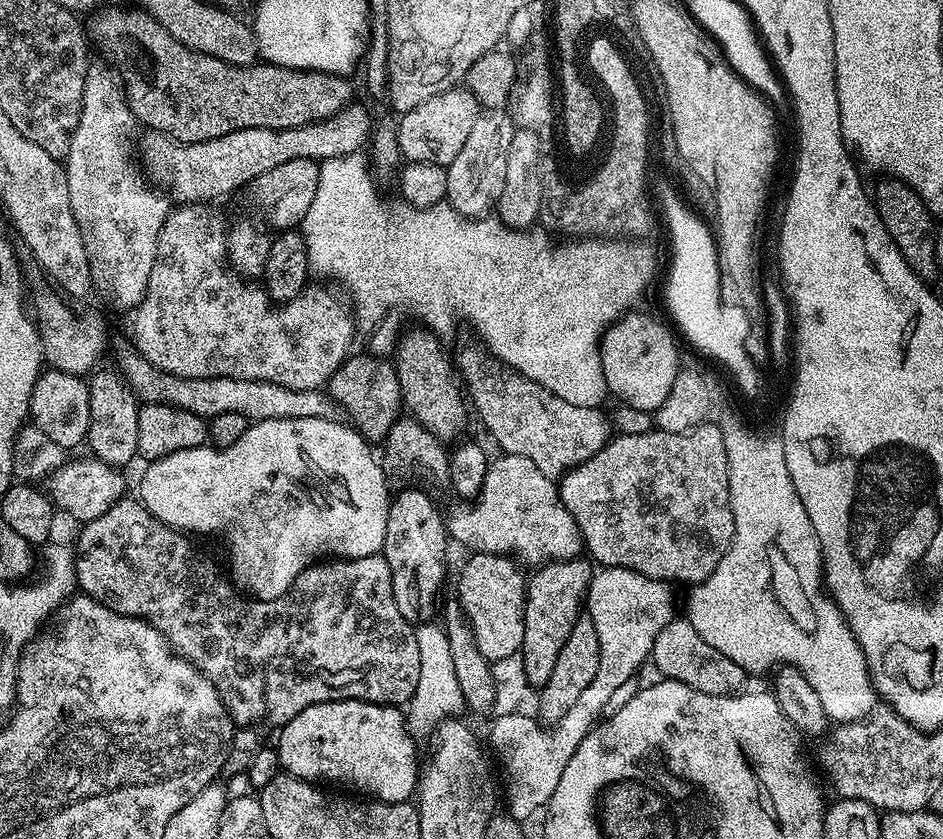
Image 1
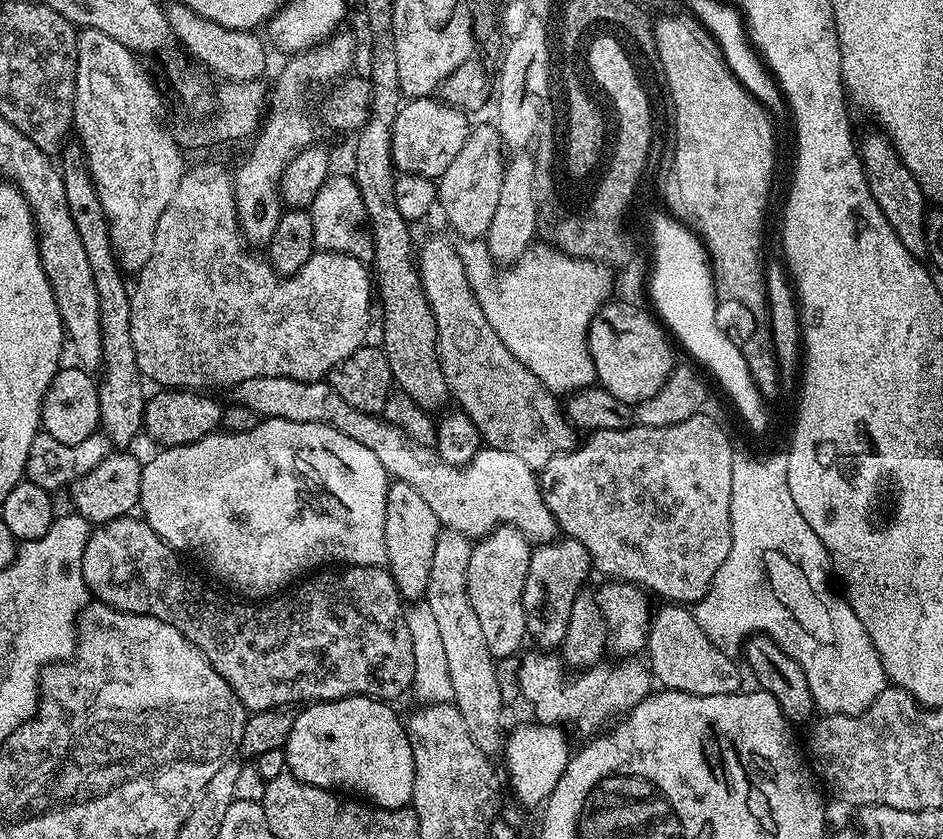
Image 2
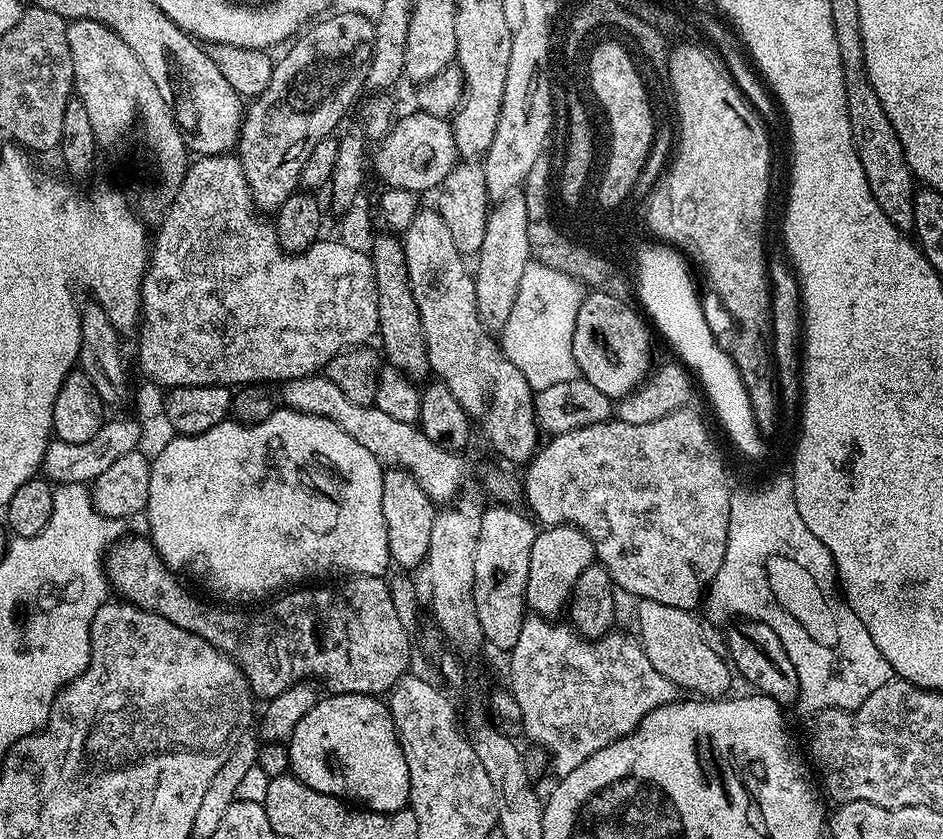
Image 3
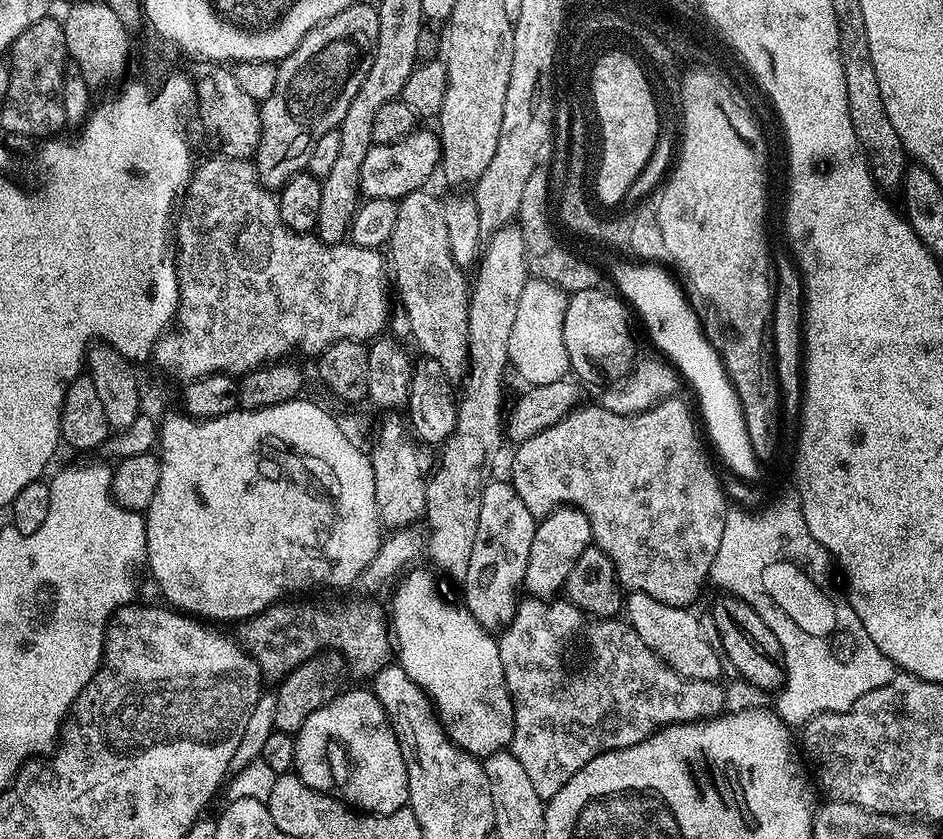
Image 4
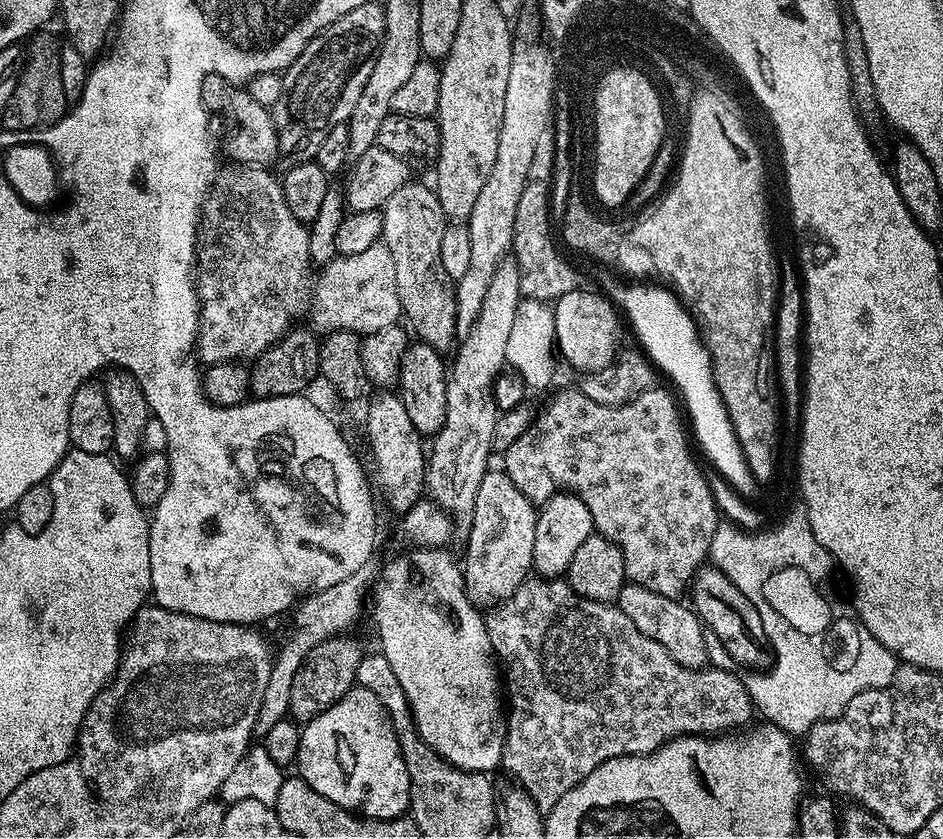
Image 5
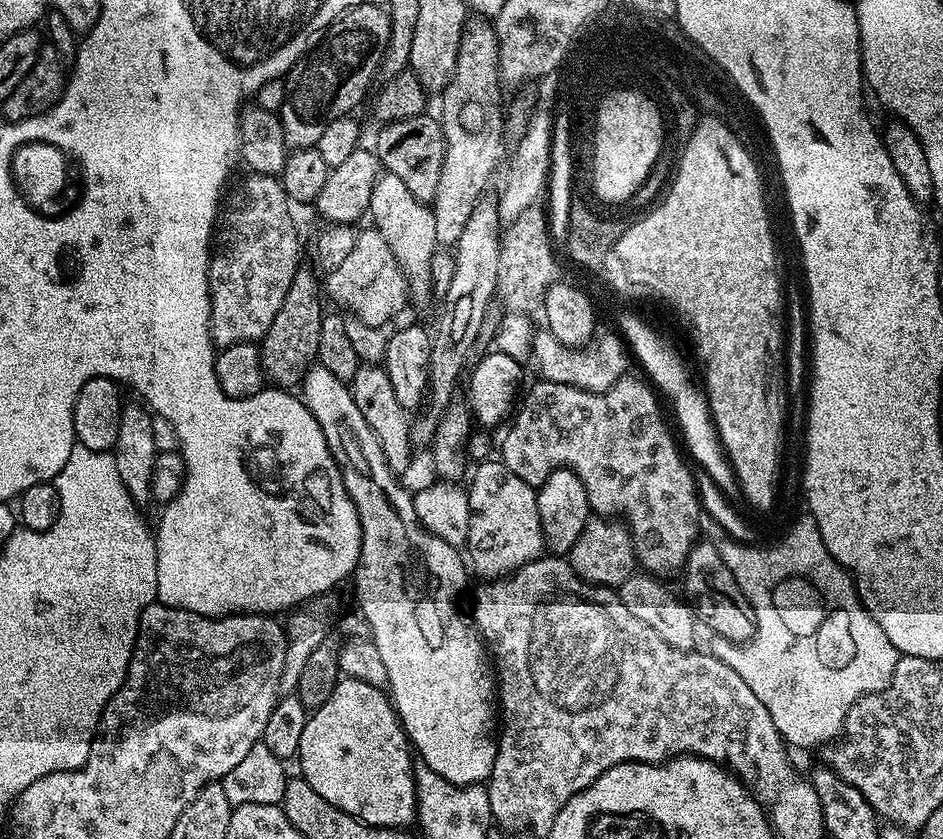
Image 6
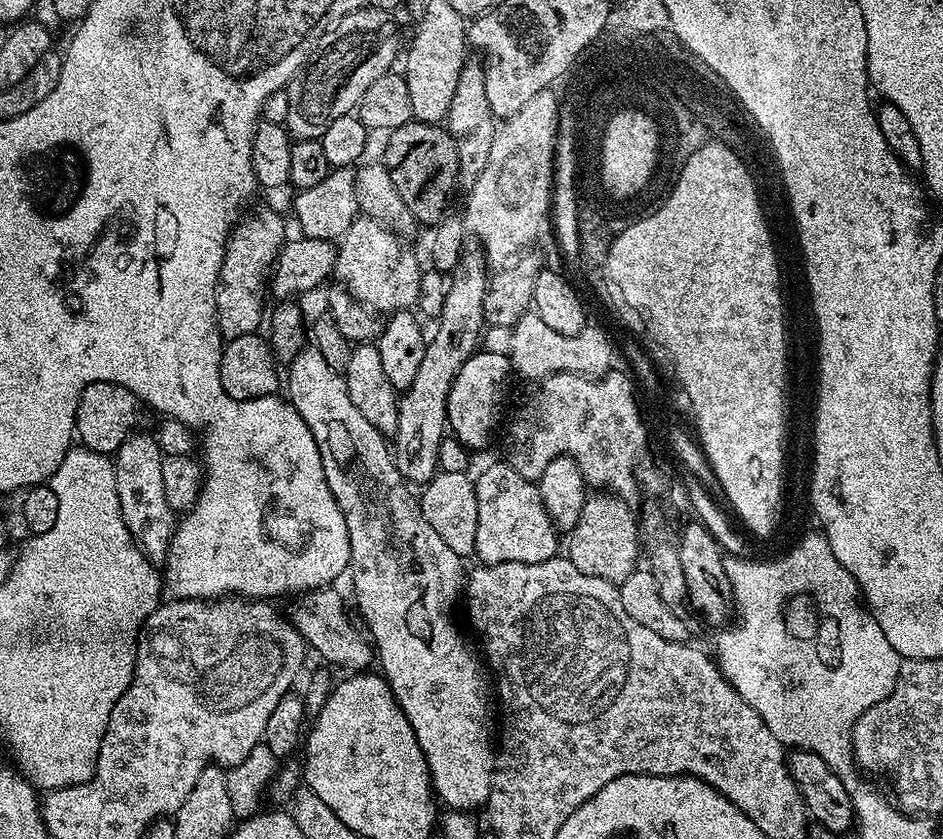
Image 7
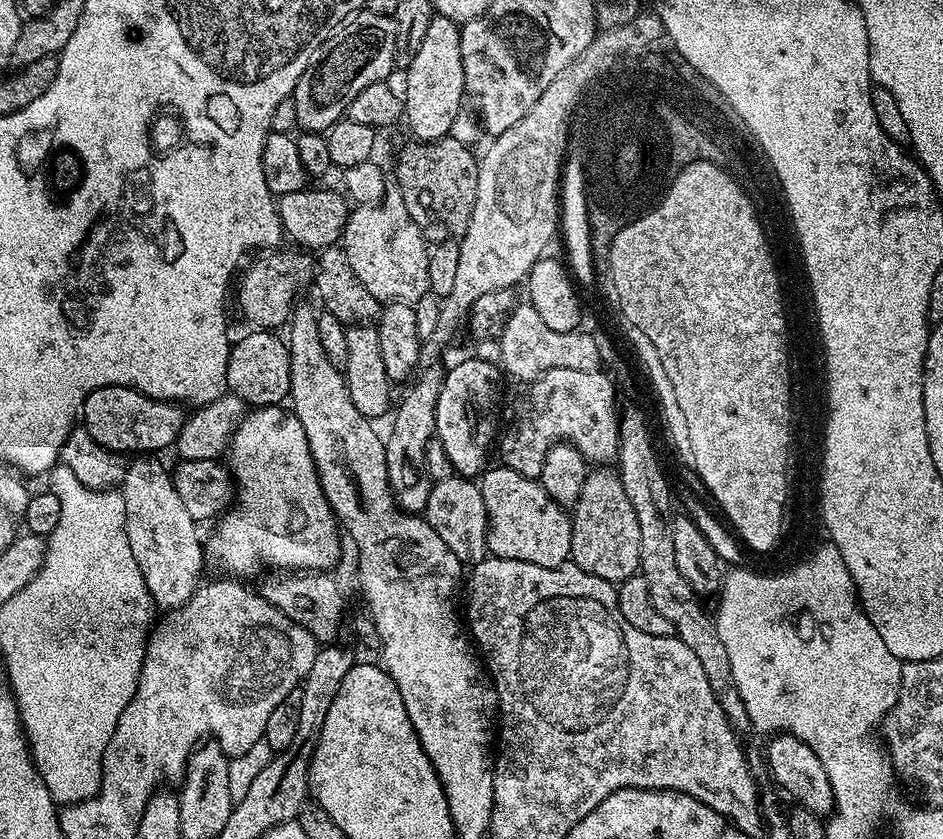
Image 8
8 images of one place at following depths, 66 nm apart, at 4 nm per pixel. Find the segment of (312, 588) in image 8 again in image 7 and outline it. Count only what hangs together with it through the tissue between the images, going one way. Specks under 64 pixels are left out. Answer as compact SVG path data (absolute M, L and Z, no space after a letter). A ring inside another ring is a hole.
M331 587L316 588L313 592L301 592L291 601L290 619L300 631L305 645L312 648L322 659L350 672L361 672L369 669L376 660L373 645L365 638L361 629L354 626L343 606L343 600Z

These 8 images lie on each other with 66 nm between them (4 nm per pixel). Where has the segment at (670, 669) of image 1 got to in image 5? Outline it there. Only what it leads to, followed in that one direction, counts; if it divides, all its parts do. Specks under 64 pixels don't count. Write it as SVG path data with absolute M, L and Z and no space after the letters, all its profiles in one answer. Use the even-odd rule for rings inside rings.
M631 582L622 586L618 599L618 607L622 614L626 614L630 622L634 622L634 626L638 626L642 634L646 634L646 638L654 638L654 642L658 642L658 646L662 646L666 654L674 658L674 662L687 668L703 668L709 663L708 644L704 641L706 629L695 611L687 603L680 603L684 602L677 598L654 594L654 590L646 590L646 586L638 586Z

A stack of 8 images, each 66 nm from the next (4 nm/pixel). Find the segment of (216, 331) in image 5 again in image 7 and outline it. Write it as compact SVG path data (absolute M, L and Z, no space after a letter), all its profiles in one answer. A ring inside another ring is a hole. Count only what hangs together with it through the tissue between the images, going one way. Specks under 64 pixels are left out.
M264 208L253 216L247 216L237 223L228 238L224 261L220 267L220 281L216 284L216 322L224 338L241 336L244 332L254 332L261 327L260 319L266 316L266 277L286 243L284 224L278 213Z

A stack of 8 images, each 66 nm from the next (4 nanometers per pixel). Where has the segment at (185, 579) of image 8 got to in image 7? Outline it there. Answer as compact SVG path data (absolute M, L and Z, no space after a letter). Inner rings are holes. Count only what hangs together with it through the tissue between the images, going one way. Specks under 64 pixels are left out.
M141 430L133 431L114 454L118 502L126 530L130 530L134 543L153 562L160 562L168 555L168 543L177 535L177 513L166 502L166 488L162 486L162 462L165 455L155 435L148 436Z

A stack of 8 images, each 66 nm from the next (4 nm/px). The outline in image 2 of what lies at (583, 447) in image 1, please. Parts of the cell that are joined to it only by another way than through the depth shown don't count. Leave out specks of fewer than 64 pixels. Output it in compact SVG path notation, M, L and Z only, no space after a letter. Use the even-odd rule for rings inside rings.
M436 236L421 248L419 245L418 271L420 289L434 316L436 349L449 397L478 426L481 441L487 447L516 454L533 470L544 468L559 452L577 447L577 429L559 407L556 409L557 397L510 354L505 340L498 338L490 322L486 322L454 244L452 248L450 241Z

